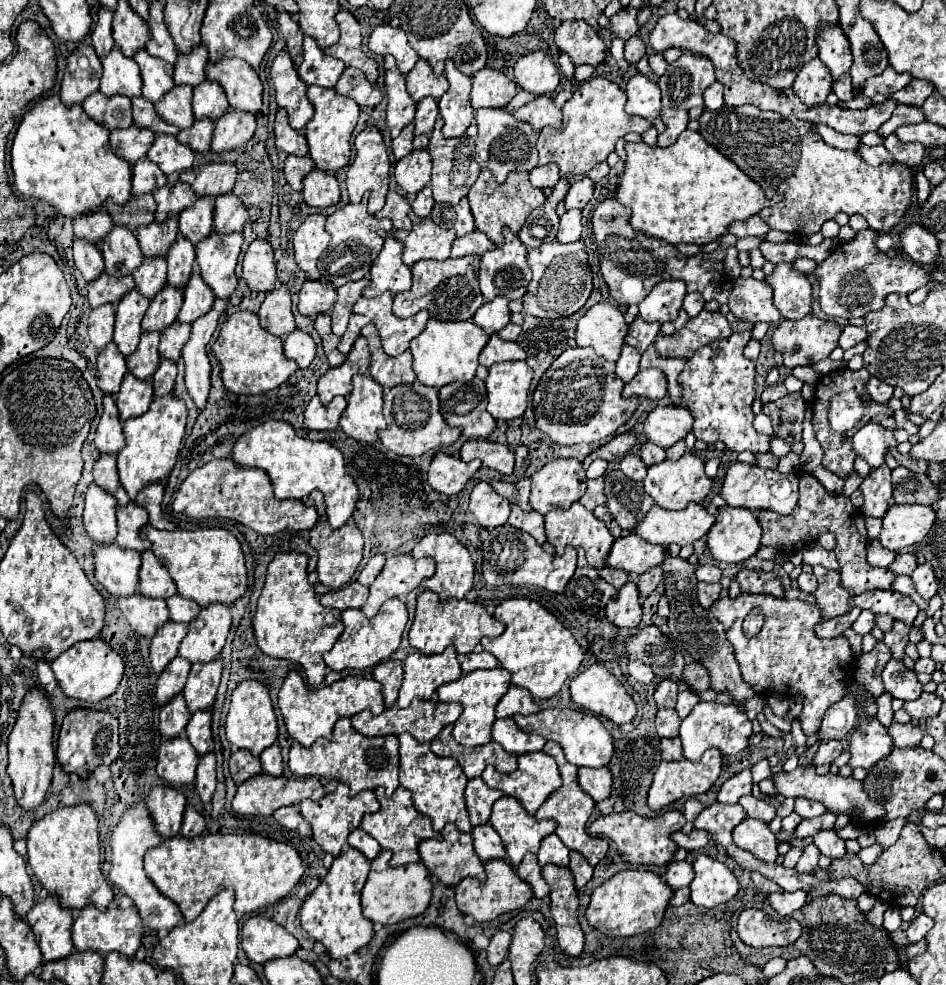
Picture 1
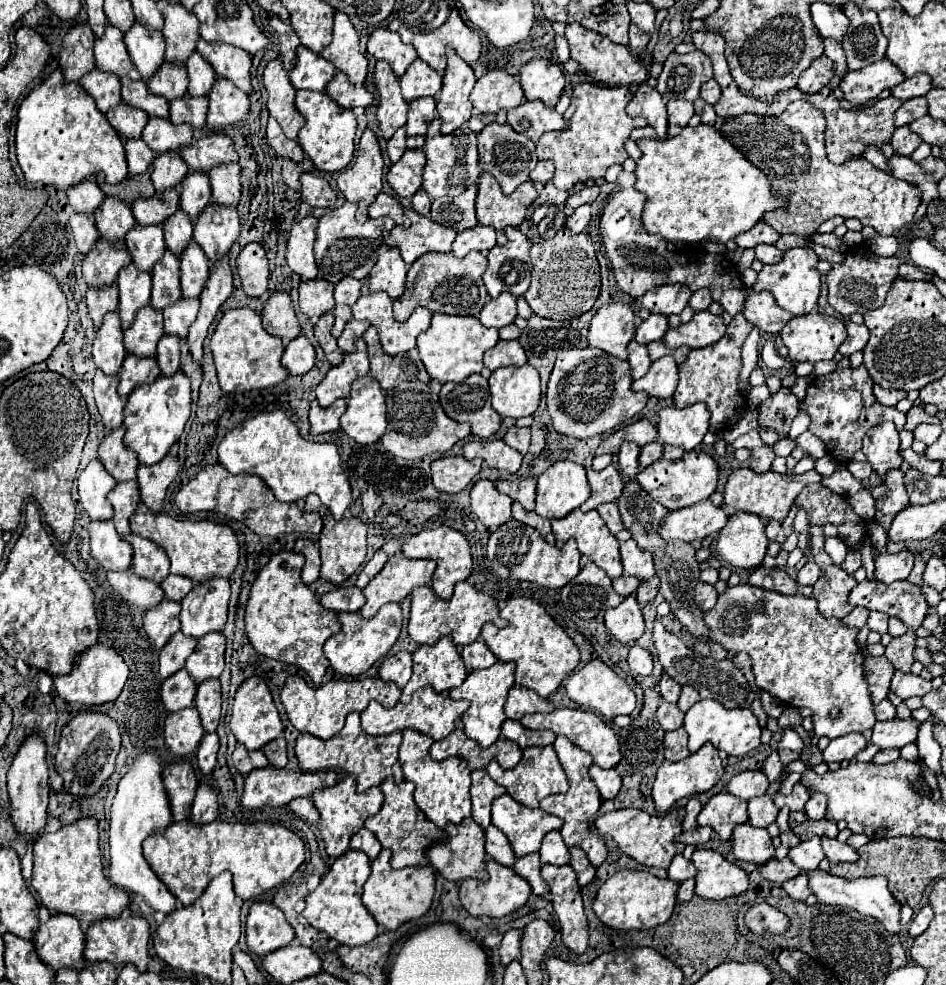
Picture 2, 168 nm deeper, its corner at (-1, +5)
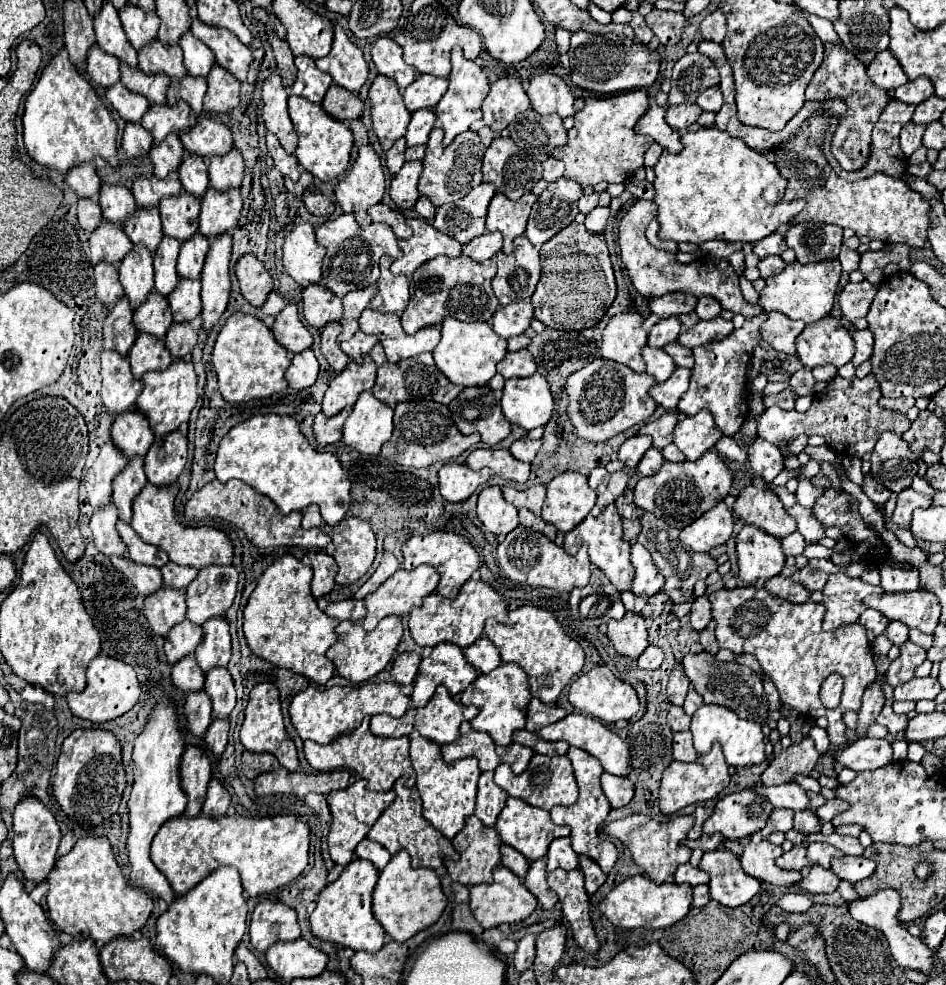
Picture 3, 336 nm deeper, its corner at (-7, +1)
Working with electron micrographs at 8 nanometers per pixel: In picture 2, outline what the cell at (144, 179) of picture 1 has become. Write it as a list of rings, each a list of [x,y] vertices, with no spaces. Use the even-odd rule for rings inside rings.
[[[127,139],[125,155],[127,155],[127,165],[129,165],[129,175],[139,175],[147,171],[155,159],[155,153],[141,139]]]

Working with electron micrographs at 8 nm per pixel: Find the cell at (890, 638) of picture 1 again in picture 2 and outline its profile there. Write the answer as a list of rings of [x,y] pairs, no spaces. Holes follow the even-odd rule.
[[[909,629],[905,635],[901,637],[895,637],[887,649],[885,649],[885,659],[899,671],[905,671],[909,673],[911,671],[911,665],[913,665],[913,649],[915,649],[915,631]]]

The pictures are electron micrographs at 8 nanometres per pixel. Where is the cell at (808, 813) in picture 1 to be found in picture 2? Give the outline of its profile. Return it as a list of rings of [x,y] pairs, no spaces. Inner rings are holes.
[[[815,793],[805,805],[805,813],[807,813],[809,819],[823,819],[825,817],[825,809],[827,809],[827,799],[821,793]]]

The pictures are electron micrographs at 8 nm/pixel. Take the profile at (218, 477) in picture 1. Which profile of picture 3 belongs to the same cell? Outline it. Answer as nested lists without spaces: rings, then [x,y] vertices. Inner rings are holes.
[[[231,479],[227,483],[221,481],[211,481],[205,487],[201,487],[187,503],[185,503],[185,517],[217,517],[225,519],[239,529],[247,533],[247,539],[257,545],[257,547],[281,547],[281,545],[295,545],[295,547],[319,547],[323,549],[331,537],[323,533],[319,527],[313,529],[303,529],[301,520],[303,514],[299,511],[291,512],[289,515],[281,515],[277,505],[267,497],[245,485],[243,481]]]

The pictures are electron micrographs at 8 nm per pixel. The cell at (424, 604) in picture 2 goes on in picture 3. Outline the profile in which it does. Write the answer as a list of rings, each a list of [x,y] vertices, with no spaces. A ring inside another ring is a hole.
[[[469,579],[461,587],[457,599],[451,601],[451,599],[441,597],[439,593],[431,593],[423,599],[419,607],[413,607],[409,613],[409,631],[411,631],[413,641],[421,647],[435,647],[441,641],[451,641],[463,649],[481,637],[483,625],[487,619],[497,619],[499,623],[507,625],[509,623],[507,603],[487,583]]]

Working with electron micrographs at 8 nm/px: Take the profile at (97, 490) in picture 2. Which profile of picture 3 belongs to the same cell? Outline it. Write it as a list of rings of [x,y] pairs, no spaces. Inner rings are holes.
[[[111,441],[105,443],[99,457],[95,459],[91,469],[83,477],[87,501],[91,503],[93,509],[111,505],[113,479],[115,479],[115,475],[119,475],[125,469],[125,465],[127,465],[127,459],[123,459],[123,455],[119,455],[119,451],[115,451],[115,447],[111,447]]]

